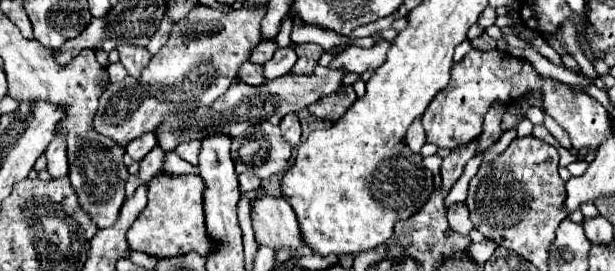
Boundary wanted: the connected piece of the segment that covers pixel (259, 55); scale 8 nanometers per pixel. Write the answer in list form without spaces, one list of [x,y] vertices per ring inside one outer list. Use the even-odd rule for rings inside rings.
[[[262,39],[262,43],[258,43],[258,47],[254,47],[254,53],[250,53],[250,61],[252,63],[266,63],[274,57],[274,51],[278,49],[276,39]]]

